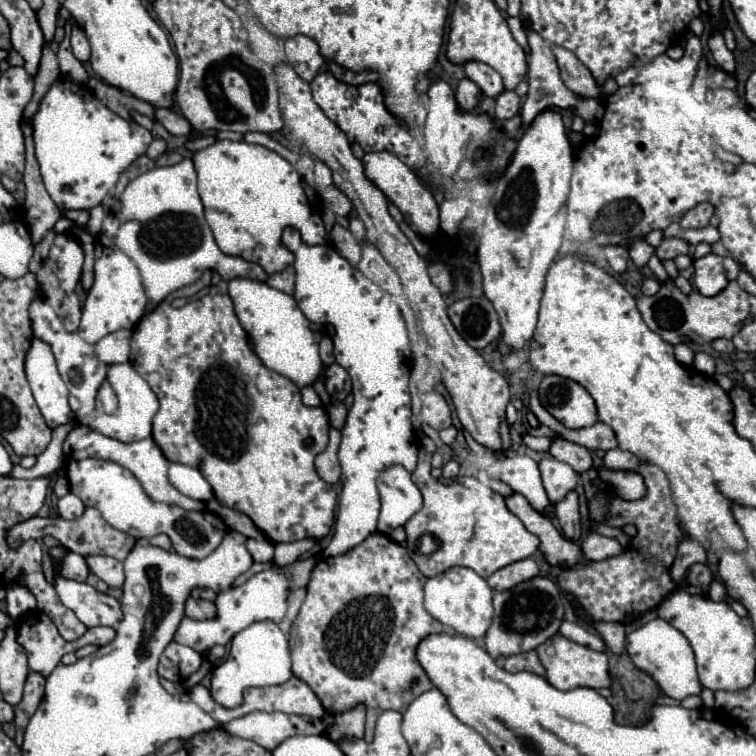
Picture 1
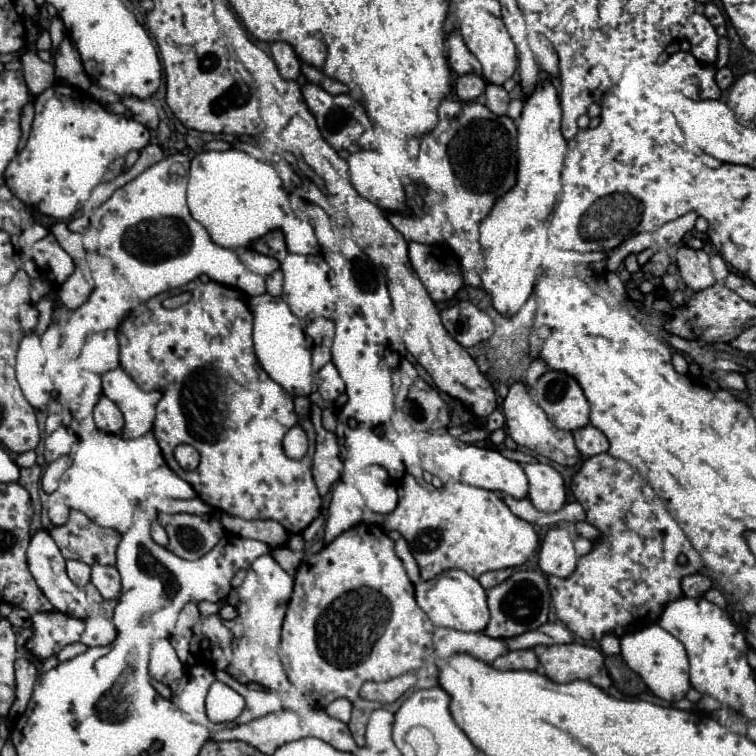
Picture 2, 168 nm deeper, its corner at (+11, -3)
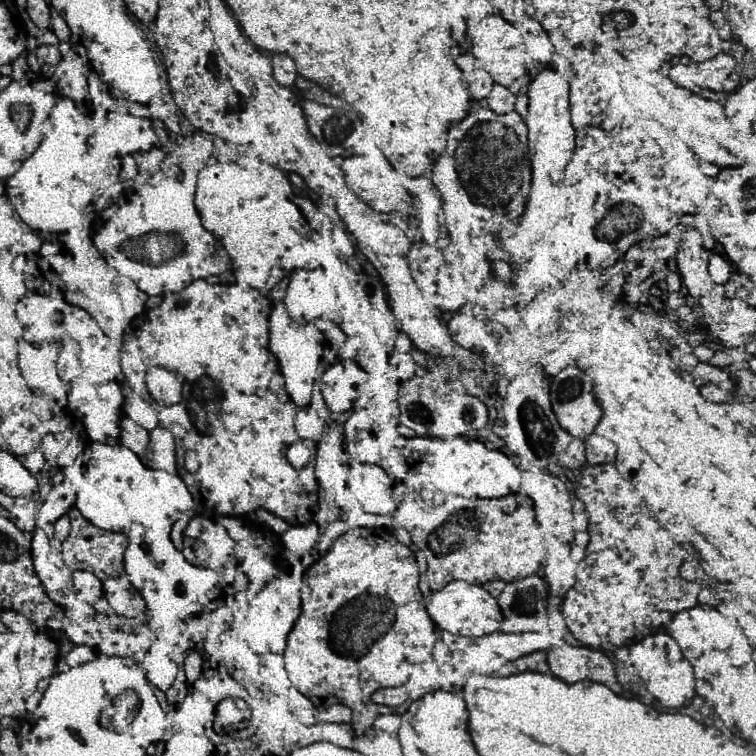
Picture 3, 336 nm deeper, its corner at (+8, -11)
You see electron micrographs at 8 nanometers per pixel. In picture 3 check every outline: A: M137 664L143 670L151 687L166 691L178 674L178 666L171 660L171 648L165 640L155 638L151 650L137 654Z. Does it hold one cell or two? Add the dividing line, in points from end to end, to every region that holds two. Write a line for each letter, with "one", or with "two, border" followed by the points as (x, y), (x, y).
A: one

